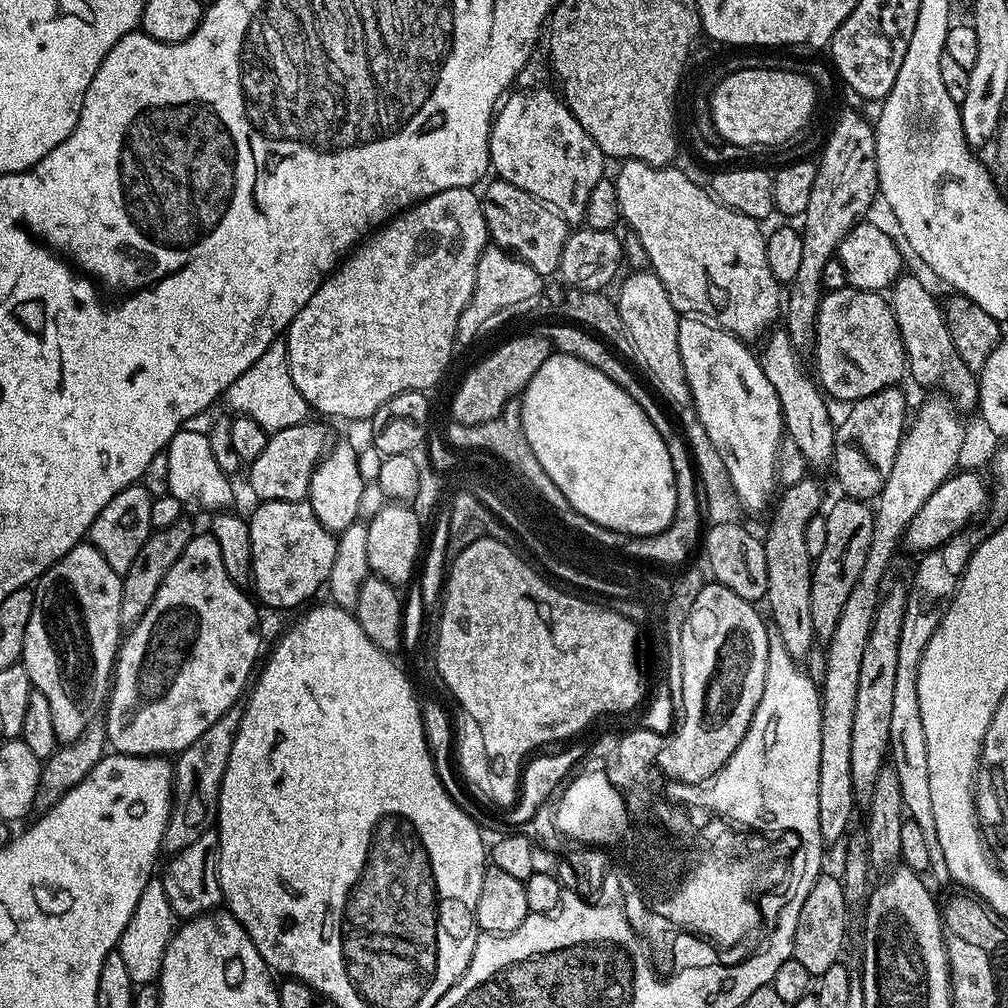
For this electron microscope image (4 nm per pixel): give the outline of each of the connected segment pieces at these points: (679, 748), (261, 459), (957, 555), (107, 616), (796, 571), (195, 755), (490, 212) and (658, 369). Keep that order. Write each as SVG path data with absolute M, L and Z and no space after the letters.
M708 582L705 583L704 589L702 590L702 594L698 594L698 598L694 598L694 606L690 606L690 610L692 611L692 616L689 617L688 625L684 629L684 722L682 726L675 726L674 731L663 741L663 744L661 746L661 750L658 751L658 754L656 755L655 760L655 767L658 769L661 768L662 771L665 772L666 775L669 776L672 780L681 780L684 784L693 784L693 786L699 786L709 780L712 779L713 776L716 775L716 772L718 770L722 770L722 766L726 766L726 762L730 758L730 754L734 754L734 750L738 750L738 742L742 742L742 738L746 734L746 730L750 726L750 722L754 718L754 710L758 710L758 702L762 702L762 690L766 686L766 654L768 653L768 638L770 635L770 628L769 625L766 623L764 625L764 620L762 617L760 617L760 612L755 603L751 600L747 600L746 598L738 598L738 594L734 594L734 590L726 590L726 586L722 586L721 584L715 583L715 582Z
M310 423L291 425L269 435L266 450L262 450L262 454L258 454L258 458L254 458L254 462L247 469L248 484L252 487L253 494L257 496L255 498L257 501L294 502L308 499L310 478L324 459L326 449L329 447L327 426Z
M976 526L954 534L942 547L923 553L916 564L916 573L908 588L906 614L902 622L902 634L898 638L898 670L894 677L894 711L890 713L890 766L898 774L898 786L902 790L902 802L907 819L922 830L926 851L929 852L928 875L925 884L939 891L953 881L947 869L942 842L938 842L938 826L934 826L934 806L930 803L930 754L926 754L926 730L922 730L922 718L918 706L918 670L930 638L938 630L942 618L960 585L966 566L980 545L982 532Z
M90 542L75 544L61 560L47 568L38 581L34 614L30 614L30 626L26 626L22 663L30 674L33 689L46 694L46 700L50 702L56 739L61 745L74 742L85 730L93 727L99 716L101 719L110 699L114 665L122 647L120 611L123 585L121 573L115 572Z
M807 476L802 482L795 483L794 486L784 488L781 491L782 496L777 497L776 503L778 502L778 504L772 514L768 530L762 538L766 550L767 574L767 594L764 600L766 605L768 604L772 616L773 621L771 620L771 623L775 635L781 638L788 656L797 662L807 659L816 642L813 634L813 622L810 619L810 582L812 581L812 565L814 562L807 553L805 528L809 519L821 511L822 492L819 484L812 479L813 477Z
M243 707L230 709L198 742L194 742L174 760L174 799L172 814L168 819L164 835L163 851L168 854L181 852L190 842L198 842L202 834L213 831L220 814L220 791L222 780L226 778L226 768L230 762L230 750L234 750L234 740L244 718Z
M492 178L483 188L480 205L486 218L489 241L495 247L503 248L505 252L511 252L513 256L526 262L541 278L555 277L560 267L562 246L566 246L566 238L570 234L568 223L553 208L543 204L526 190L518 190L518 186L510 182Z
M645 270L621 279L618 307L622 314L622 322L626 322L628 336L636 347L638 364L648 371L647 379L652 379L651 387L657 397L665 396L676 404L689 403L688 383L682 366L682 356L678 354L678 326L681 317L674 310L670 298L666 294L666 286L657 278L655 272Z

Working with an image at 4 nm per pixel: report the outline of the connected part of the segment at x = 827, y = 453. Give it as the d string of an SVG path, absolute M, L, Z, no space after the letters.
M773 327L767 333L763 344L764 349L759 349L758 359L766 378L770 378L770 386L774 386L780 399L787 439L797 444L798 450L802 450L809 469L827 469L832 463L832 450L836 446L836 430L834 419L832 420L828 413L829 401L825 393L818 387L809 371L807 374L804 370L804 364L800 361L801 353L792 344L783 327Z

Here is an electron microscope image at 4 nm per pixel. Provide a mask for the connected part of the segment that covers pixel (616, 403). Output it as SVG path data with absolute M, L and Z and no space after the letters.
M551 354L542 362L542 366L539 366L537 372L529 378L529 382L523 388L518 401L520 404L521 428L525 431L526 439L534 452L534 458L538 458L538 462L541 463L546 474L550 476L554 485L562 490L562 494L566 496L566 500L574 511L584 515L598 526L621 532L627 538L656 535L670 526L671 519L674 518L675 514L676 490L674 466L670 462L670 450L666 450L666 442L662 442L662 434L654 426L654 422L650 422L650 418L646 418L646 414L642 414L642 406L638 406L638 402L634 402L634 398L630 398L630 394L626 394L626 390L622 390L622 386L618 386L613 380L606 378L606 374L602 374L602 370L588 364L579 356Z

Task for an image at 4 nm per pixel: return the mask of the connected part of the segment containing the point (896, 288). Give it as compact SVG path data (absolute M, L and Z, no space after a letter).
M901 275L890 289L890 303L894 322L900 331L904 343L904 353L908 359L909 377L913 376L918 383L928 390L939 390L952 401L961 413L975 413L980 399L978 398L977 373L971 372L958 358L952 341L952 332L948 328L948 318L942 304L928 293L928 288L916 276Z

